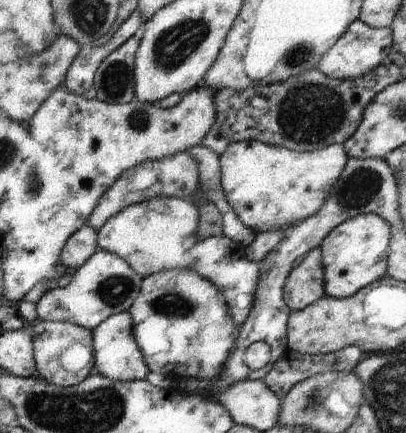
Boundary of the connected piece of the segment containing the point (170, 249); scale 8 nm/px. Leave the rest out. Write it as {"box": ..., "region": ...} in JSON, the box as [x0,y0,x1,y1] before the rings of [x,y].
{"box":[96,195,262,322],"region":[[[161,195],[107,219],[96,231],[98,248],[123,258],[141,278],[171,269],[191,269],[212,282],[235,322],[242,322],[250,313],[252,298],[262,269],[261,261],[250,261],[245,254],[231,252],[231,239],[224,234],[200,238],[197,236],[199,210],[194,202],[179,197]]]}

